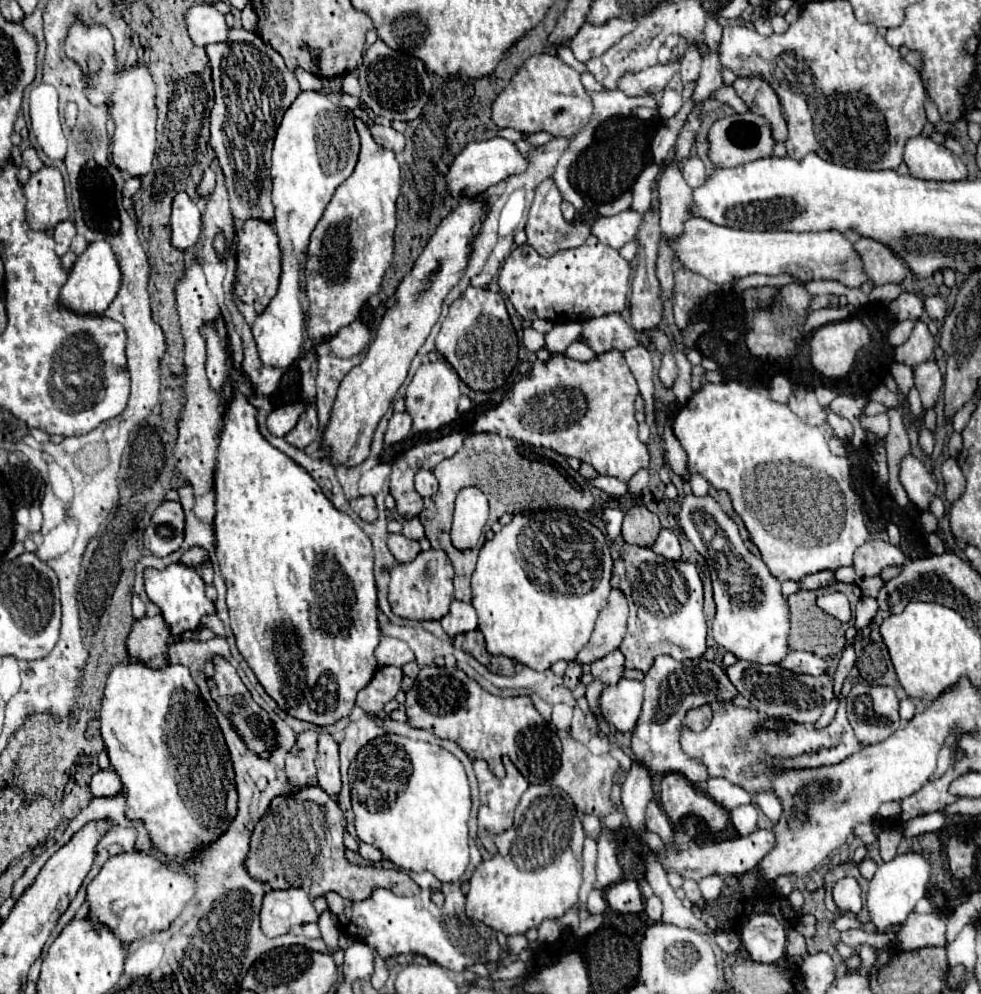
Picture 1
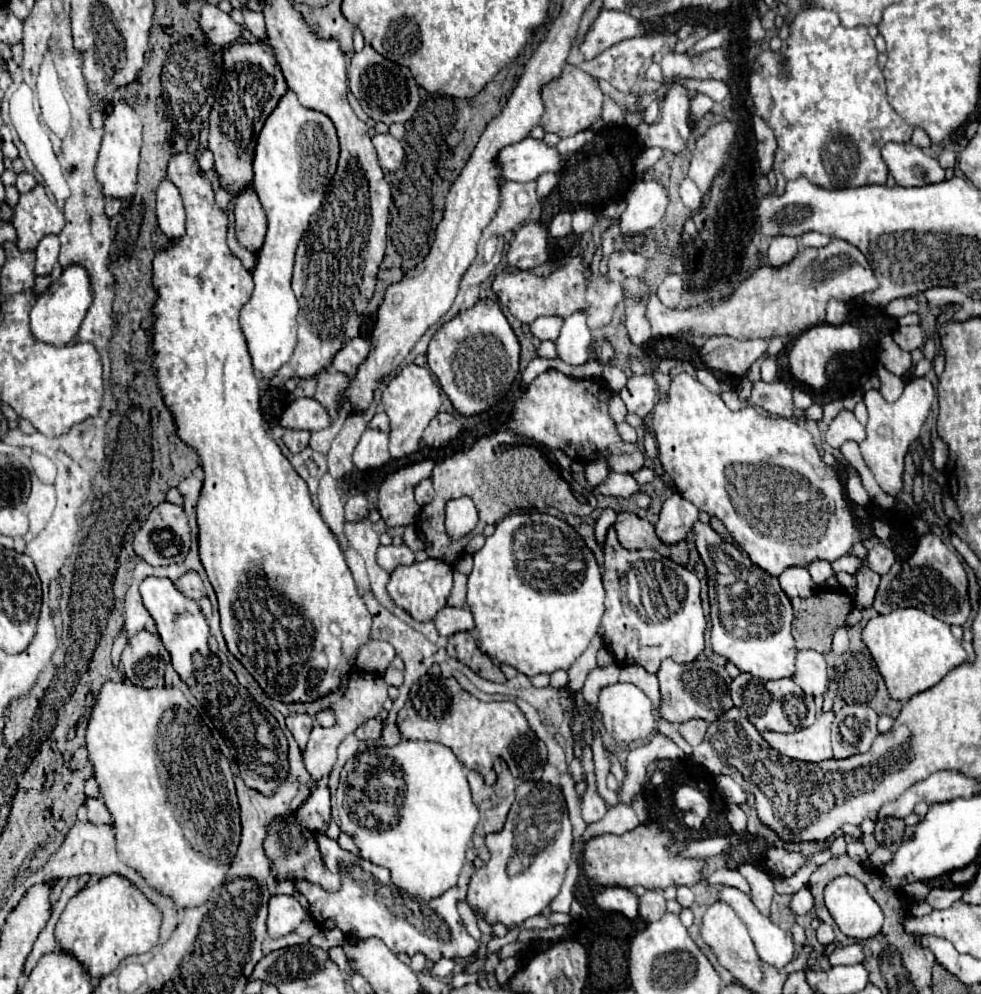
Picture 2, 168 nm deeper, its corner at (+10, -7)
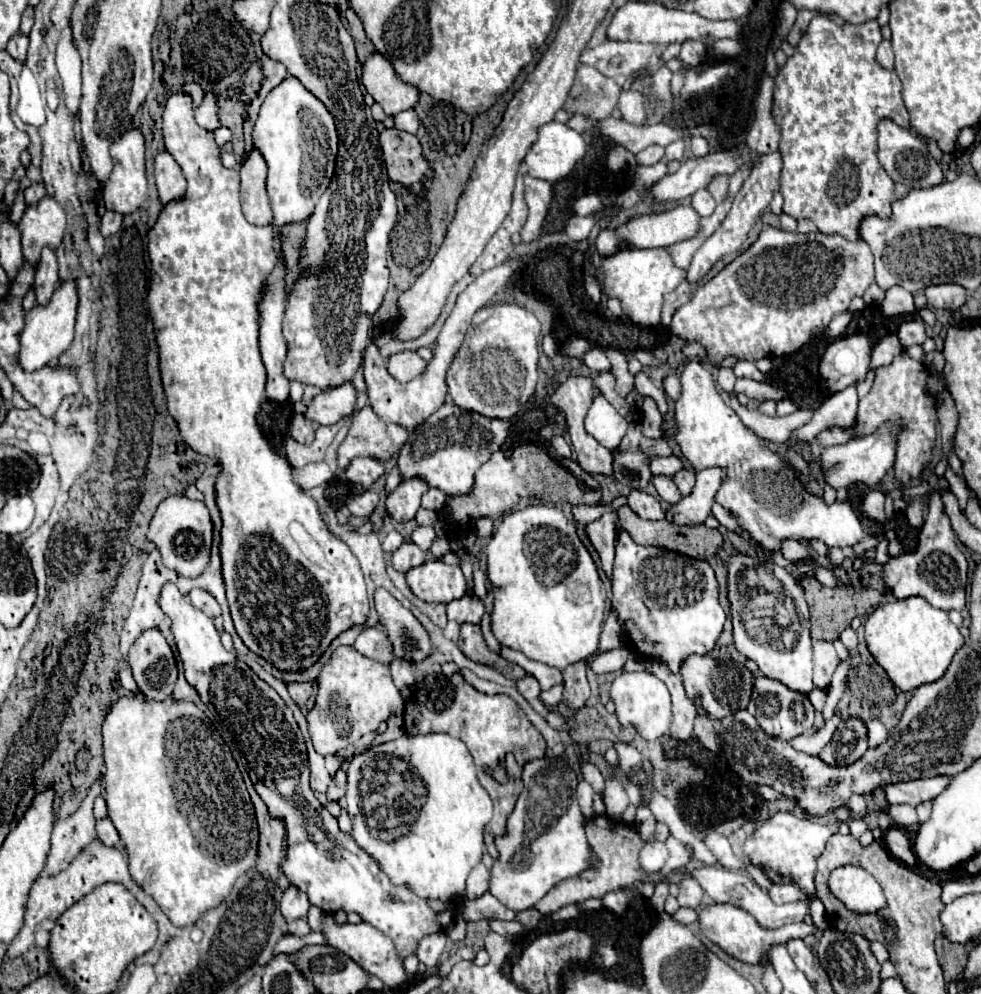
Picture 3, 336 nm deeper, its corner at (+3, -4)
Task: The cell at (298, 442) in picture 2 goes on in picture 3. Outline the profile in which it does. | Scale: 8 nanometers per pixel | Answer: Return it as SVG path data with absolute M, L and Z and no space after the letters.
M295 414L291 420L291 436L301 444L309 444L313 442L313 434L315 434L315 424L303 414Z

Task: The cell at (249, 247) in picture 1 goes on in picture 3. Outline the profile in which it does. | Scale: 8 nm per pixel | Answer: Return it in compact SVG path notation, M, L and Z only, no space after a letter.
M253 148L241 162L239 174L241 174L241 206L245 218L251 224L269 224L273 220L273 210L265 188L267 162L257 148Z

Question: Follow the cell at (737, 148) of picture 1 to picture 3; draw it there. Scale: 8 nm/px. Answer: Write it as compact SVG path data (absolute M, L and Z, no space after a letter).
M717 178L717 180L713 180L713 184L709 184L709 192L711 192L711 196L715 198L715 202L723 202L725 198L727 198L727 188L729 188L729 178Z

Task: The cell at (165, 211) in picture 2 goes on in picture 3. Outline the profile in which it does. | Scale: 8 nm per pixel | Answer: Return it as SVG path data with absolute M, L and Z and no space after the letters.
M163 150L155 156L155 178L157 178L157 190L163 204L171 200L179 200L185 194L187 182L183 178L183 172L175 158Z

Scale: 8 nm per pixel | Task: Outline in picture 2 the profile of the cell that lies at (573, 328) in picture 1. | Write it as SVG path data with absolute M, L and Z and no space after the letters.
M570 315L556 339L558 357L570 365L584 365L590 361L590 329L586 327L586 315Z

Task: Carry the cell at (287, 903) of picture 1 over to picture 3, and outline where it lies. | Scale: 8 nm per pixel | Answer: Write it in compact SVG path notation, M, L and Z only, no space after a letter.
M289 886L281 898L281 912L287 920L297 920L309 910L309 898L297 886Z

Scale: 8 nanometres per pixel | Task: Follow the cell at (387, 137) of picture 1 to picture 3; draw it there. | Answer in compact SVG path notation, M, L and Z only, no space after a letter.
M391 128L381 132L379 142L383 148L385 166L391 182L413 186L423 180L429 170L429 164L415 134Z

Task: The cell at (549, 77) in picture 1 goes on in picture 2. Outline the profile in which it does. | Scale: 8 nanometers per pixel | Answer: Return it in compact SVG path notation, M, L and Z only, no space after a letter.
M564 65L560 77L554 77L550 83L546 83L540 95L544 101L544 115L540 119L540 125L546 133L556 133L560 139L588 129L590 123L602 113L602 91L598 83L594 81L594 77L586 75L574 65Z

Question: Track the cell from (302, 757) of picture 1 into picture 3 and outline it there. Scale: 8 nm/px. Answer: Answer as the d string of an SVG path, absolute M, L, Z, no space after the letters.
M289 682L287 690L289 690L291 698L303 708L305 700L313 694L313 682Z

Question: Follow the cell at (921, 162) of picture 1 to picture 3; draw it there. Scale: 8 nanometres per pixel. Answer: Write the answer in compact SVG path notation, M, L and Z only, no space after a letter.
M883 118L877 124L877 156L885 172L891 176L893 182L901 182L907 188L931 188L943 182L943 172L939 164L929 156L927 146L919 142L909 130L897 126L893 120Z

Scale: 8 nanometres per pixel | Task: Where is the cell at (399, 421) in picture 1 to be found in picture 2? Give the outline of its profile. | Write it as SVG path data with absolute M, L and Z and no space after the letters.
M366 429L352 459L354 465L362 471L382 467L386 461L390 461L388 435L380 429Z

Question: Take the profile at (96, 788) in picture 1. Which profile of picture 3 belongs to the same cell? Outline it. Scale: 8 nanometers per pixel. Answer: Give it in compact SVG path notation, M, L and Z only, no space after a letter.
M103 818L103 820L97 822L97 836L109 848L119 846L119 834L117 834L117 830L115 830L115 826L113 826L113 822L109 818Z

